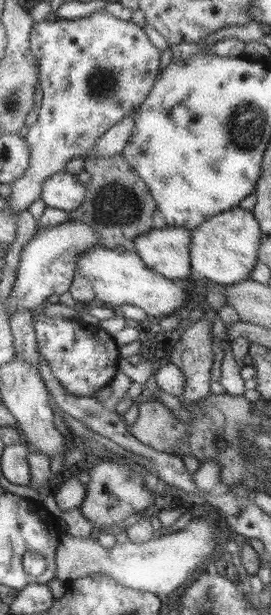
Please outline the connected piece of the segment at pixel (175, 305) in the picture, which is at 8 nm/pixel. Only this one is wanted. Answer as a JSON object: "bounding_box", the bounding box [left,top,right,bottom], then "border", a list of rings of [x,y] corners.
{"bounding_box":[75,245,191,321],"border":[[[101,245],[92,246],[79,257],[75,274],[87,278],[87,282],[93,286],[95,303],[108,307],[131,304],[133,307],[143,309],[148,319],[154,321],[177,314],[191,300],[189,292],[179,284],[179,281],[164,278],[157,272],[149,270],[135,249],[121,254],[116,249],[111,250]]]}

